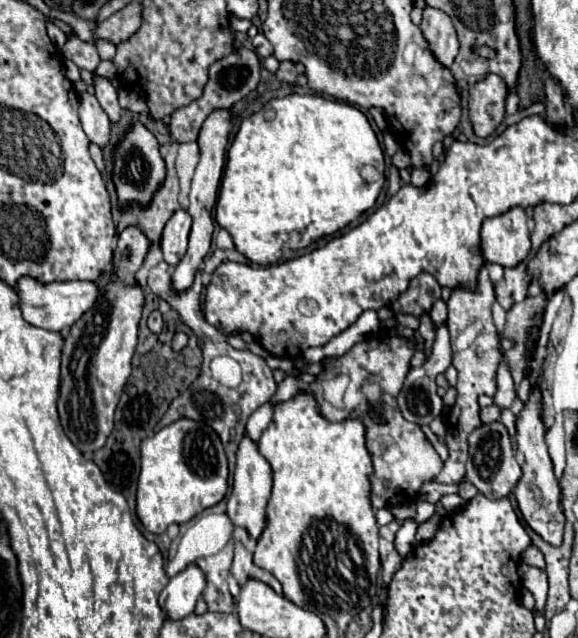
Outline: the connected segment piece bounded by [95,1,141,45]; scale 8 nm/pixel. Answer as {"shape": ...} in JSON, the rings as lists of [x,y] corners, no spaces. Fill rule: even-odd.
{"shape":[[[133,1],[125,5],[121,11],[115,11],[109,19],[101,21],[95,31],[95,39],[109,39],[115,45],[131,37],[141,25],[141,3]]]}

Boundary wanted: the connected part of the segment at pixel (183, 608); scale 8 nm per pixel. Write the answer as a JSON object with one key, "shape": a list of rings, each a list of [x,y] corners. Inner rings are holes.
{"shape":[[[191,563],[175,577],[169,579],[167,587],[159,595],[161,609],[167,611],[169,619],[181,619],[193,613],[197,599],[205,589],[205,573],[199,565]]]}

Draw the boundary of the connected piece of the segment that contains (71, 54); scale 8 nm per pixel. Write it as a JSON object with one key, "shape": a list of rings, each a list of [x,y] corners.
{"shape":[[[71,33],[67,37],[67,43],[65,47],[61,49],[63,57],[71,59],[79,69],[87,69],[87,71],[95,71],[97,65],[99,65],[99,53],[97,53],[97,47],[93,45],[93,41],[81,41],[77,37],[77,33]]]}

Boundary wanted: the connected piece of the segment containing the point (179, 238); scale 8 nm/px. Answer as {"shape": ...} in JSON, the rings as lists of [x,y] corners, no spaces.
{"shape":[[[177,209],[171,215],[171,219],[165,223],[161,237],[161,251],[163,251],[163,259],[169,265],[177,265],[185,255],[189,229],[191,229],[191,217],[183,209]]]}

